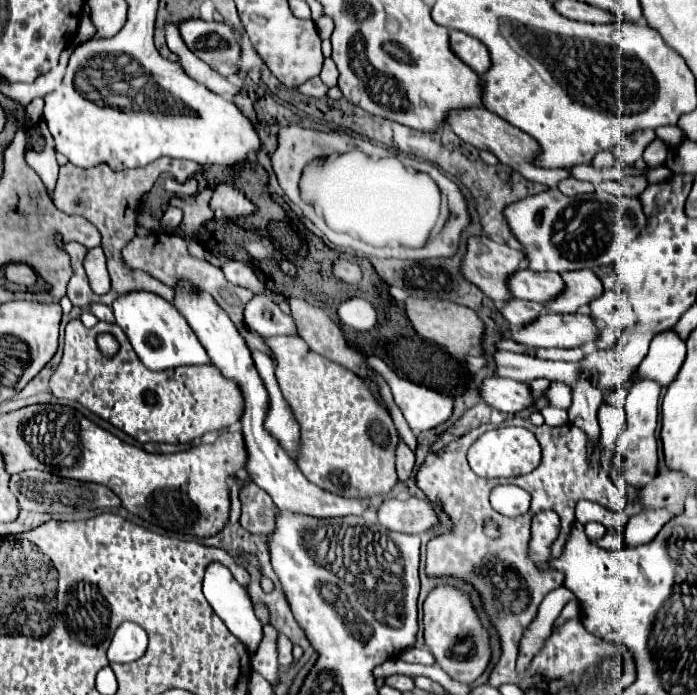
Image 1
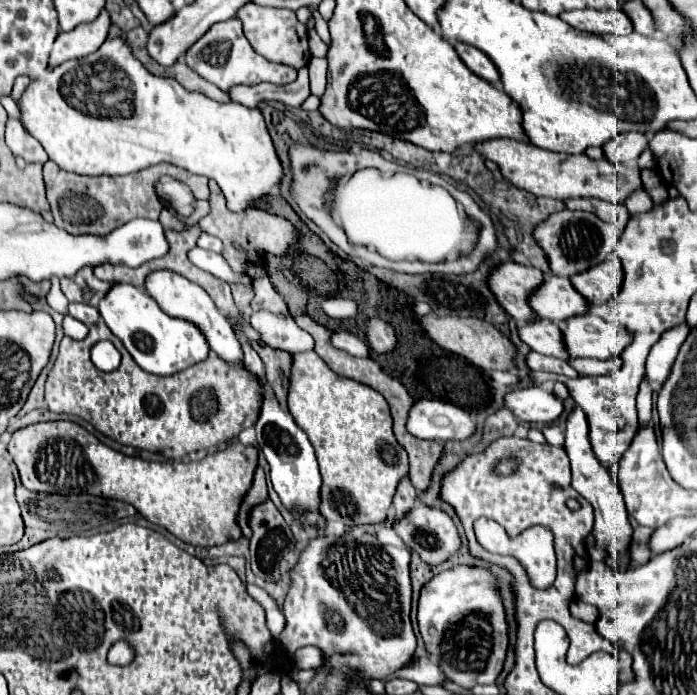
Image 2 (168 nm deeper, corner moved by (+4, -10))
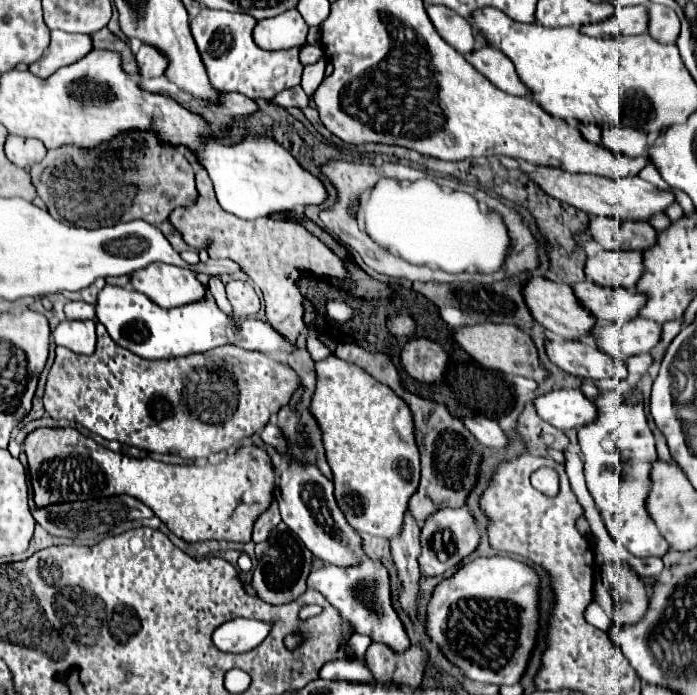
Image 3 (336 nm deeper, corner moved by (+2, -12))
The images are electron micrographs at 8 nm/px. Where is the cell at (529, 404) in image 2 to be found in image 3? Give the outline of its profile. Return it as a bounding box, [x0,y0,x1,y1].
[534,390,598,430]

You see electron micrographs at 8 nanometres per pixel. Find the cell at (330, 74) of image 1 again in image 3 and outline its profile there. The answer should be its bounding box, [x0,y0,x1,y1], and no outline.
[302,58,326,96]

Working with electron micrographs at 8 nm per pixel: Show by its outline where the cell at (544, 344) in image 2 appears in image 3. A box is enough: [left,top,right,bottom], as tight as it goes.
[546,336,628,380]

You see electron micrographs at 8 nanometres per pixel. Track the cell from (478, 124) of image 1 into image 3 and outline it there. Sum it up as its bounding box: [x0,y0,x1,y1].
[528,166,676,222]

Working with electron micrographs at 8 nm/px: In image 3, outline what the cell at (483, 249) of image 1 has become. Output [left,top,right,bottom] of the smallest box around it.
[522,278,598,340]

